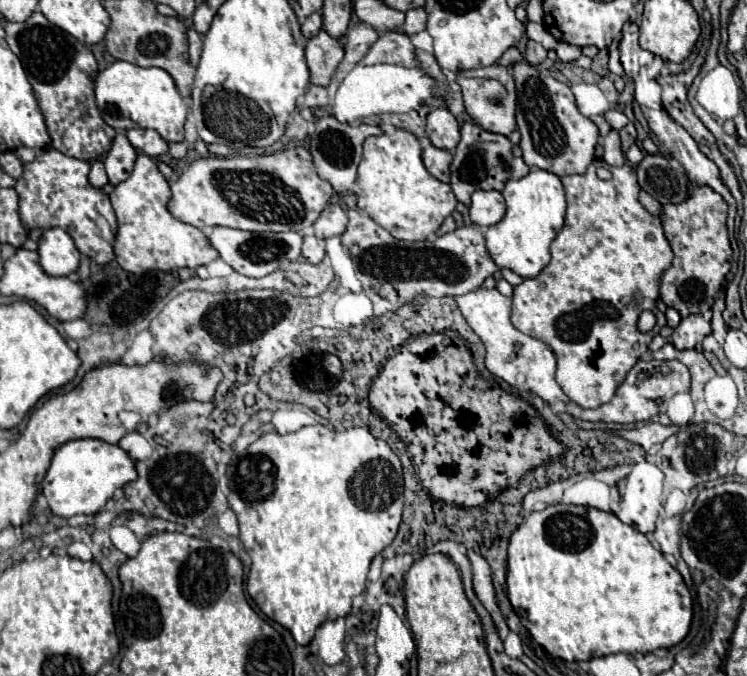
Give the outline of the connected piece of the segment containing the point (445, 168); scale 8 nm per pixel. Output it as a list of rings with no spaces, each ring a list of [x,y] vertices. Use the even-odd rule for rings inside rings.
[[[429,146],[423,150],[423,164],[425,168],[441,182],[449,182],[449,164],[451,164],[451,152]]]

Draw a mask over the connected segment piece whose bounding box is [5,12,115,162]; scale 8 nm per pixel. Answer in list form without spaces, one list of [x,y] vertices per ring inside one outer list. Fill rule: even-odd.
[[[35,12],[25,22],[7,22],[5,34],[9,48],[23,64],[37,104],[45,116],[51,136],[49,148],[87,162],[93,162],[107,152],[115,138],[115,130],[103,122],[95,104],[97,62],[91,50],[61,28],[53,26],[41,12]]]

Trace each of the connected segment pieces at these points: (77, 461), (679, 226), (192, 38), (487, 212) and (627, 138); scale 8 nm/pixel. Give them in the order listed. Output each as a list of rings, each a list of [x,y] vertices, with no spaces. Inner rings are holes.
[[[93,438],[73,440],[55,452],[51,468],[41,482],[41,494],[47,498],[49,510],[55,516],[71,518],[75,514],[97,514],[103,510],[105,502],[113,498],[115,490],[123,488],[135,478],[135,462],[119,446]]]
[[[693,184],[693,194],[683,204],[663,206],[661,222],[669,244],[673,248],[673,264],[661,278],[661,300],[675,308],[681,318],[691,314],[709,316],[715,296],[731,268],[731,244],[725,226],[727,204],[711,188],[699,188]]]
[[[189,28],[189,56],[191,64],[197,64],[201,55],[201,34],[197,34],[193,28]]]
[[[475,190],[469,206],[471,220],[483,228],[497,224],[505,212],[505,200],[497,190]]]
[[[627,124],[623,130],[619,130],[619,136],[621,136],[621,144],[623,144],[623,150],[627,150],[635,140],[637,140],[637,132],[635,132],[635,126],[633,124]]]

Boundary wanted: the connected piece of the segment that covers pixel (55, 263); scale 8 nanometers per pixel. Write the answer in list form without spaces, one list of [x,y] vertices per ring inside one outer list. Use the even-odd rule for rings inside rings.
[[[49,228],[39,240],[39,264],[49,276],[67,276],[79,266],[79,250],[73,238],[61,228]]]

